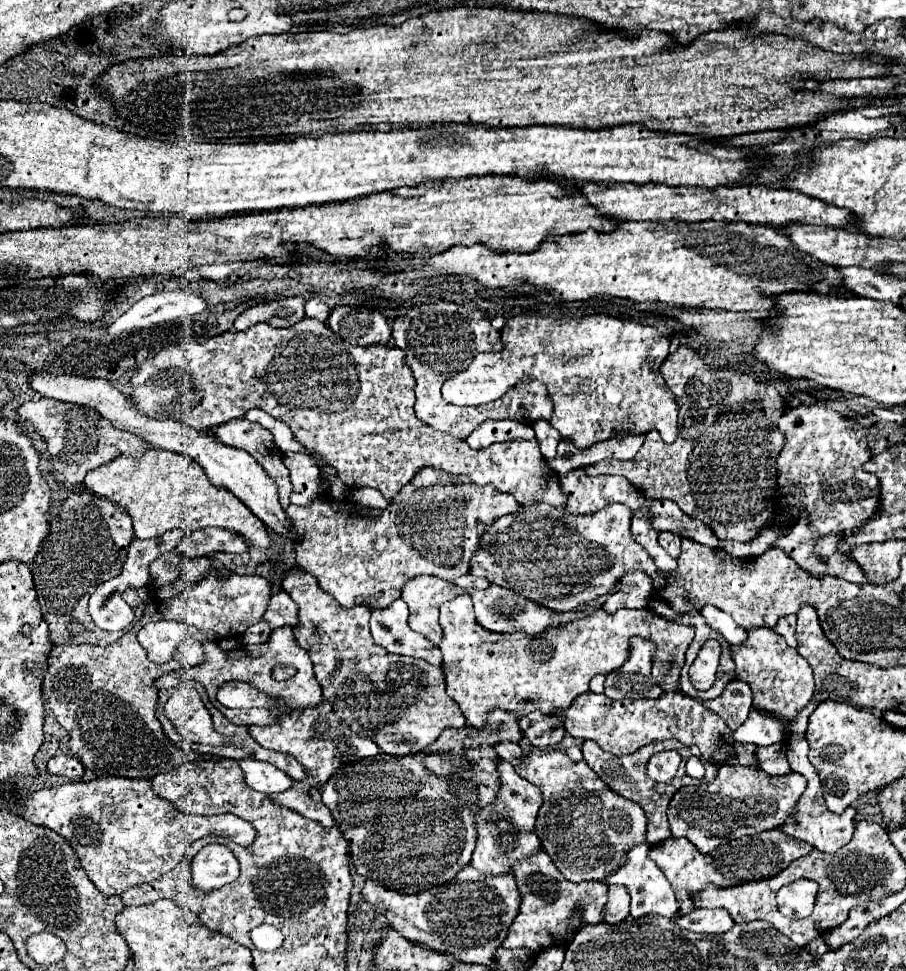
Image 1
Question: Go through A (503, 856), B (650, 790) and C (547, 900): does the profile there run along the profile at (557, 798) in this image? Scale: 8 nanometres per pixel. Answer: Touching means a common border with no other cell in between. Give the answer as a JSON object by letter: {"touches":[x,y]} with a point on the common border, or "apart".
{"A":{"touches":[541,804]},"B":{"touches":[622,796]},"C":{"touches":[566,877]}}

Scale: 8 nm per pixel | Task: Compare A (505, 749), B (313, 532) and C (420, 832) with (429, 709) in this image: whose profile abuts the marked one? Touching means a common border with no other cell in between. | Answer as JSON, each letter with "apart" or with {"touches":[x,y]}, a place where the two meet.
{"A":"apart","B":{"touches":[330,594]},"C":{"touches":[441,734]}}

